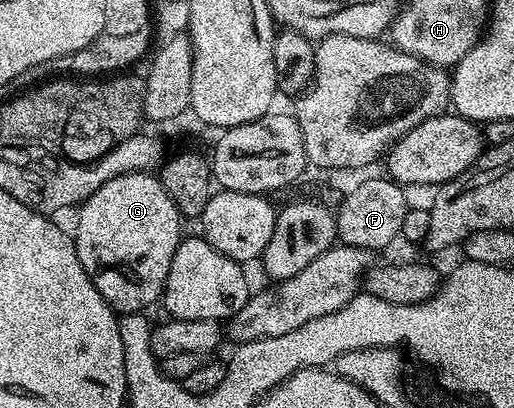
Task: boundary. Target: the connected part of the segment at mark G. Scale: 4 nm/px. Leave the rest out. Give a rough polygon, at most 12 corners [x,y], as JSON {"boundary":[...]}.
{"boundary":[[151,172],[78,207],[73,241],[116,315],[163,297],[179,209]]}

